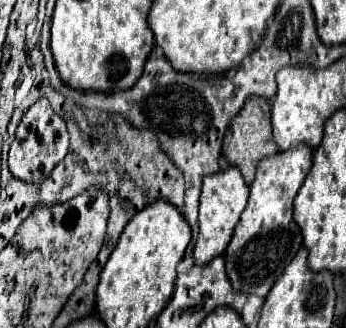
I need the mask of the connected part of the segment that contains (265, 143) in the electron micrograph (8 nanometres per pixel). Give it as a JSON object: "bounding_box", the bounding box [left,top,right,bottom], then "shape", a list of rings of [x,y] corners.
{"bounding_box":[223,96,279,184],"shape":[[[251,96],[243,110],[239,112],[239,116],[235,116],[235,120],[229,124],[227,132],[225,132],[225,140],[223,140],[223,156],[227,158],[227,162],[231,166],[237,166],[245,178],[247,184],[253,182],[255,178],[255,170],[257,170],[257,164],[261,158],[265,156],[271,156],[279,152],[277,144],[273,142],[273,136],[271,136],[271,104],[267,98],[261,98],[261,96]]]}

